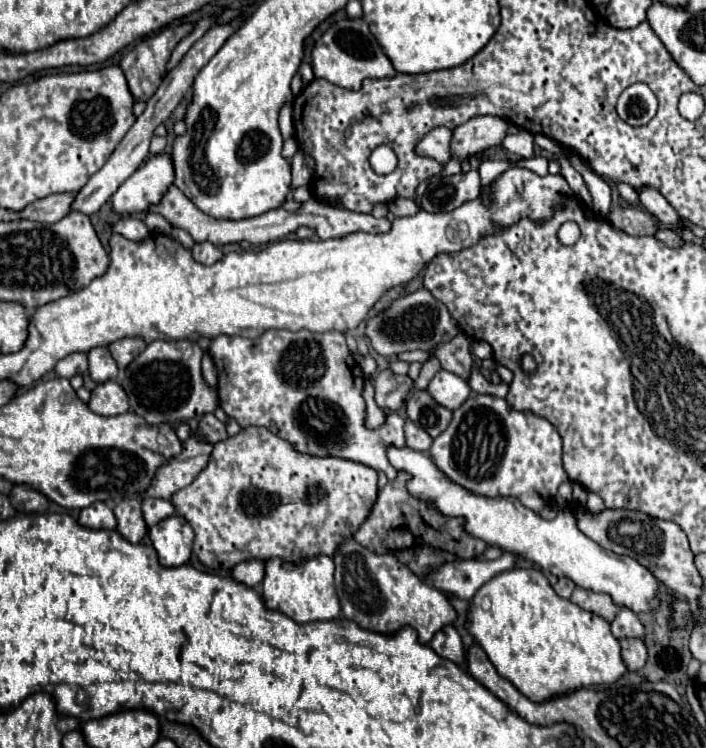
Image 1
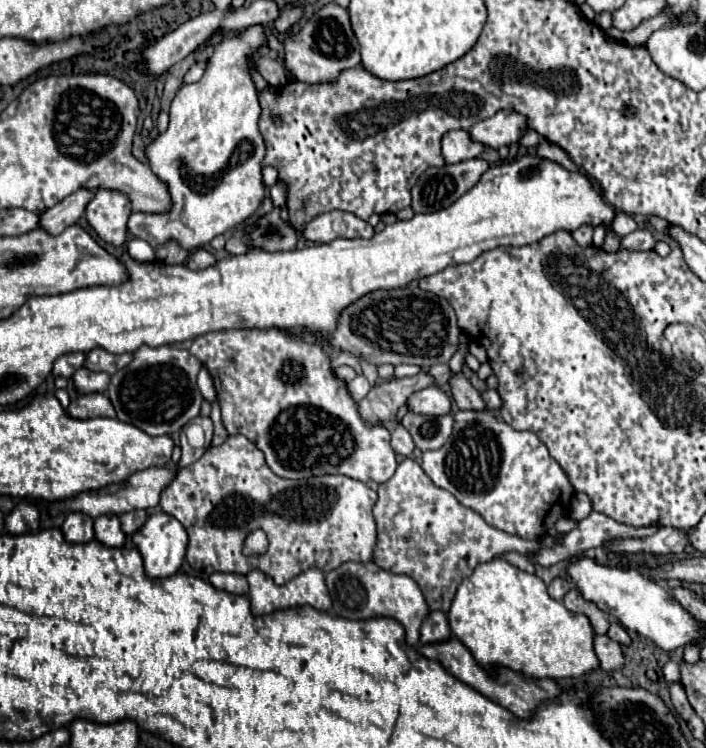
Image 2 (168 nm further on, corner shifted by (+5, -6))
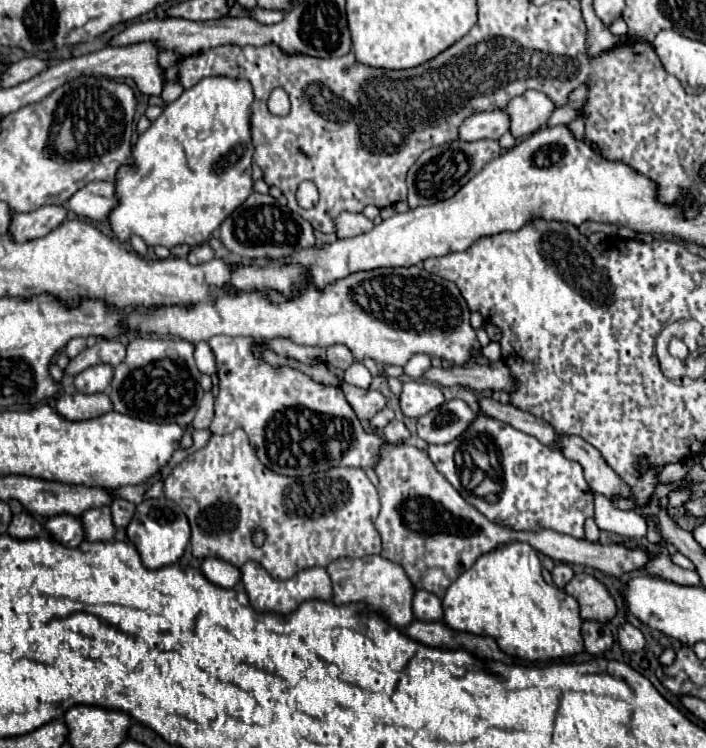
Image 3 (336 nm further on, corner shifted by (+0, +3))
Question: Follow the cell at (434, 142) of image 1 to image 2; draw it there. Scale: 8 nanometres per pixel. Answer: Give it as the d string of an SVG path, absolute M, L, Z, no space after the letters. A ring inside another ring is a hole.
M459 129L459 131L449 131L443 135L441 141L441 153L445 163L459 163L459 161L467 161L471 157L479 157L483 153L483 145L471 141L469 133Z

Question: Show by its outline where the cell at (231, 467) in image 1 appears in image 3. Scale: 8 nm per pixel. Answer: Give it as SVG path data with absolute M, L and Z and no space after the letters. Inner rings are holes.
M242 428L224 436L212 434L204 448L188 454L164 480L164 494L180 504L186 514L192 528L192 554L200 560L214 556L234 564L236 568L248 560L256 560L272 578L288 580L304 568L326 568L336 558L380 554L380 534L374 528L374 520L380 510L378 490L362 468L330 468L324 474L310 474L304 478L280 476L262 466ZM254 530L262 530L266 534L262 546L252 542Z

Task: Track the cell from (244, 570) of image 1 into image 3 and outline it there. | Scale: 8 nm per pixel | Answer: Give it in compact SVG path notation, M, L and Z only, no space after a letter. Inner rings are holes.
M206 558L200 570L204 572L204 576L208 576L212 584L222 586L222 588L234 588L240 580L240 570L220 558Z

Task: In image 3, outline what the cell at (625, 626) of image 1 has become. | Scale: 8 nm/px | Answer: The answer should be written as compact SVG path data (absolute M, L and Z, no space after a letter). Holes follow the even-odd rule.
M626 622L618 628L618 644L626 652L638 652L644 648L644 636L638 628L634 628L630 622Z

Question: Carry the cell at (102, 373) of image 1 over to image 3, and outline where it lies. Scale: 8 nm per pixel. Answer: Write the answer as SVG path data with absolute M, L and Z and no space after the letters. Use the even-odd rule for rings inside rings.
M98 364L80 372L74 378L74 386L82 394L96 394L96 392L104 392L110 380L112 380L112 368L108 364Z

